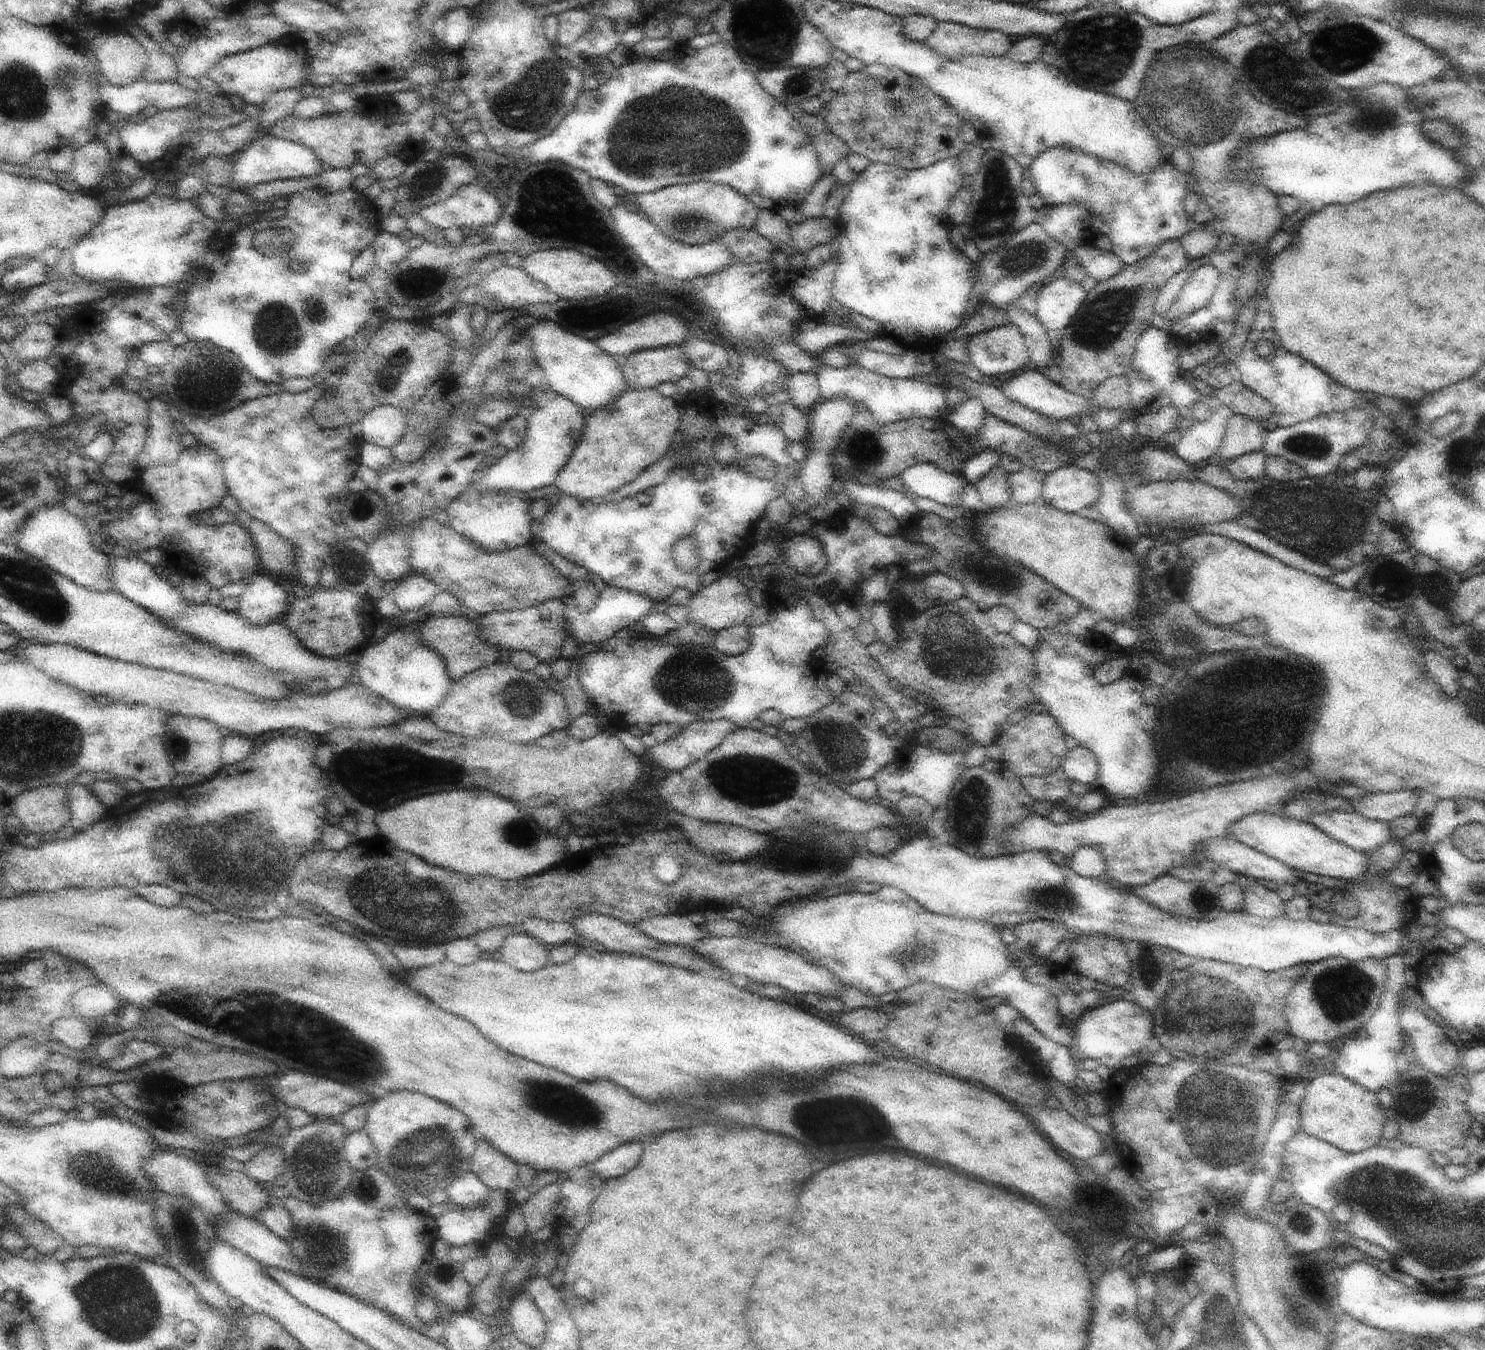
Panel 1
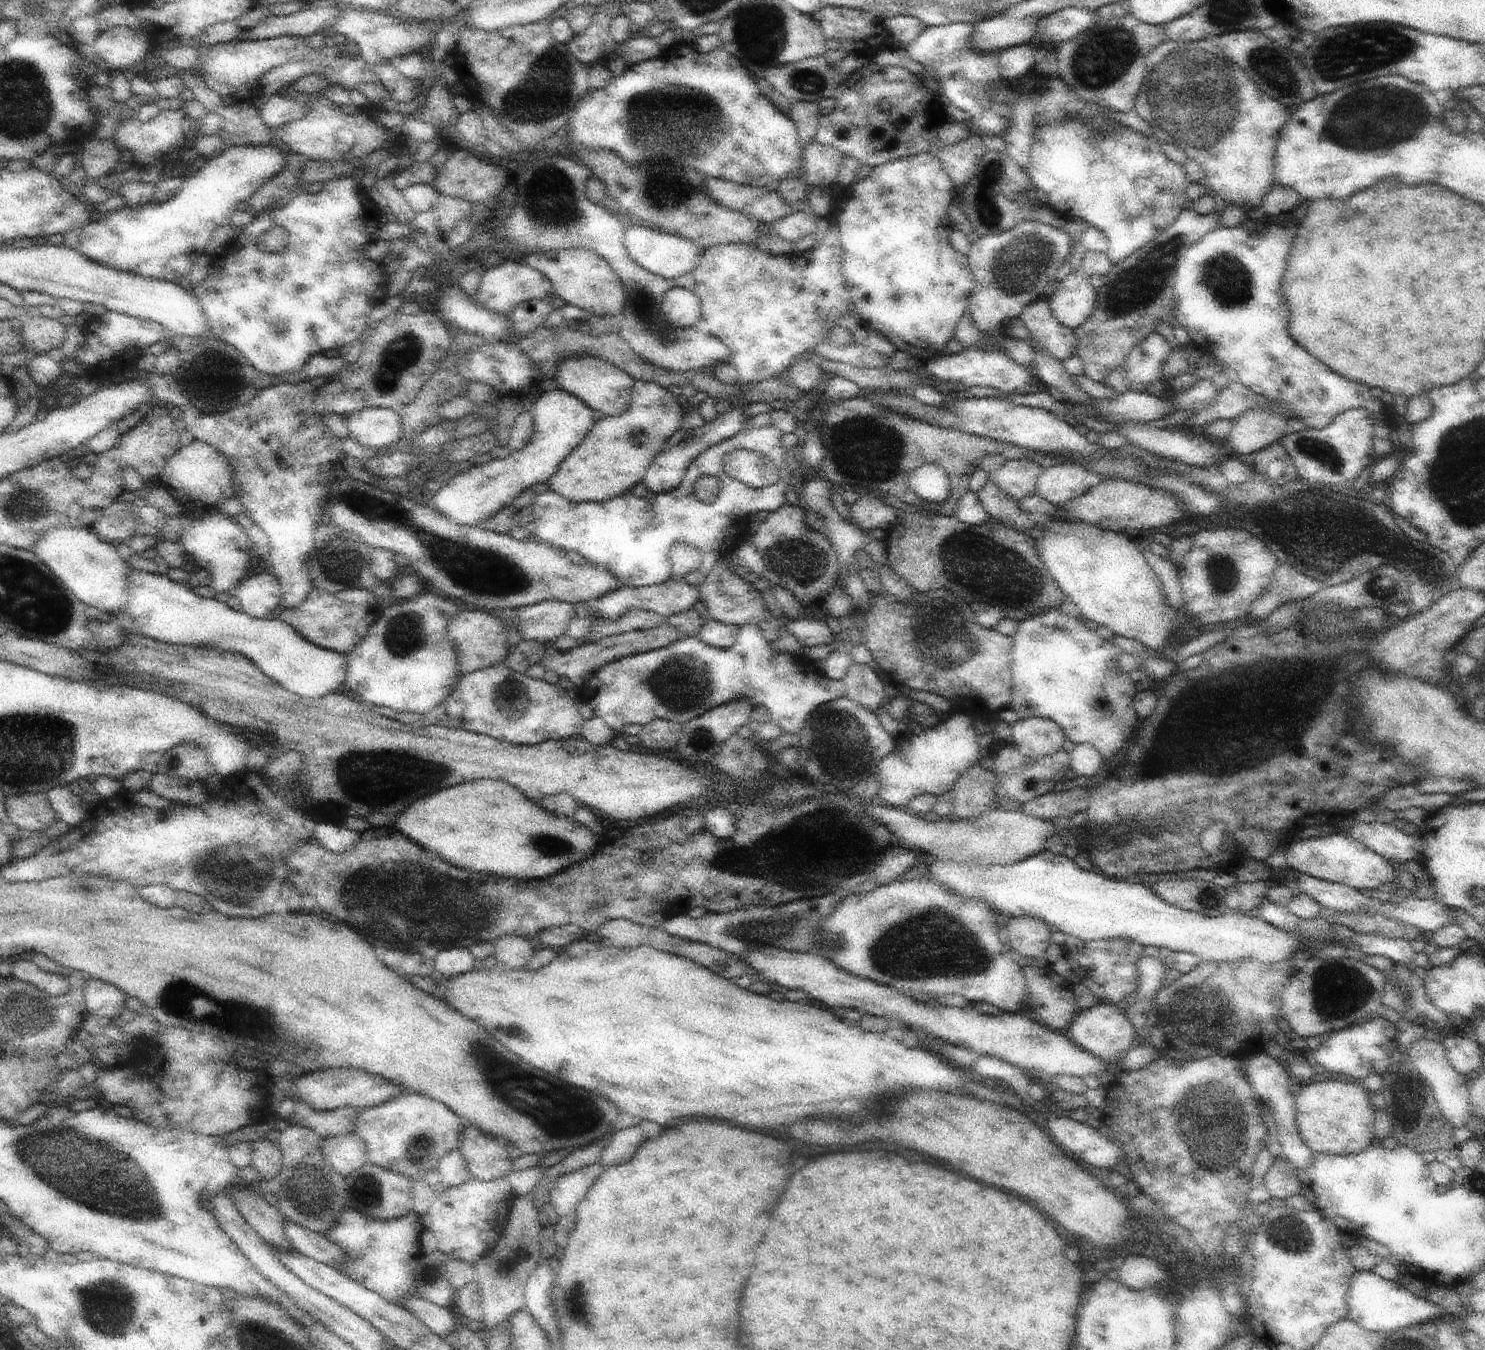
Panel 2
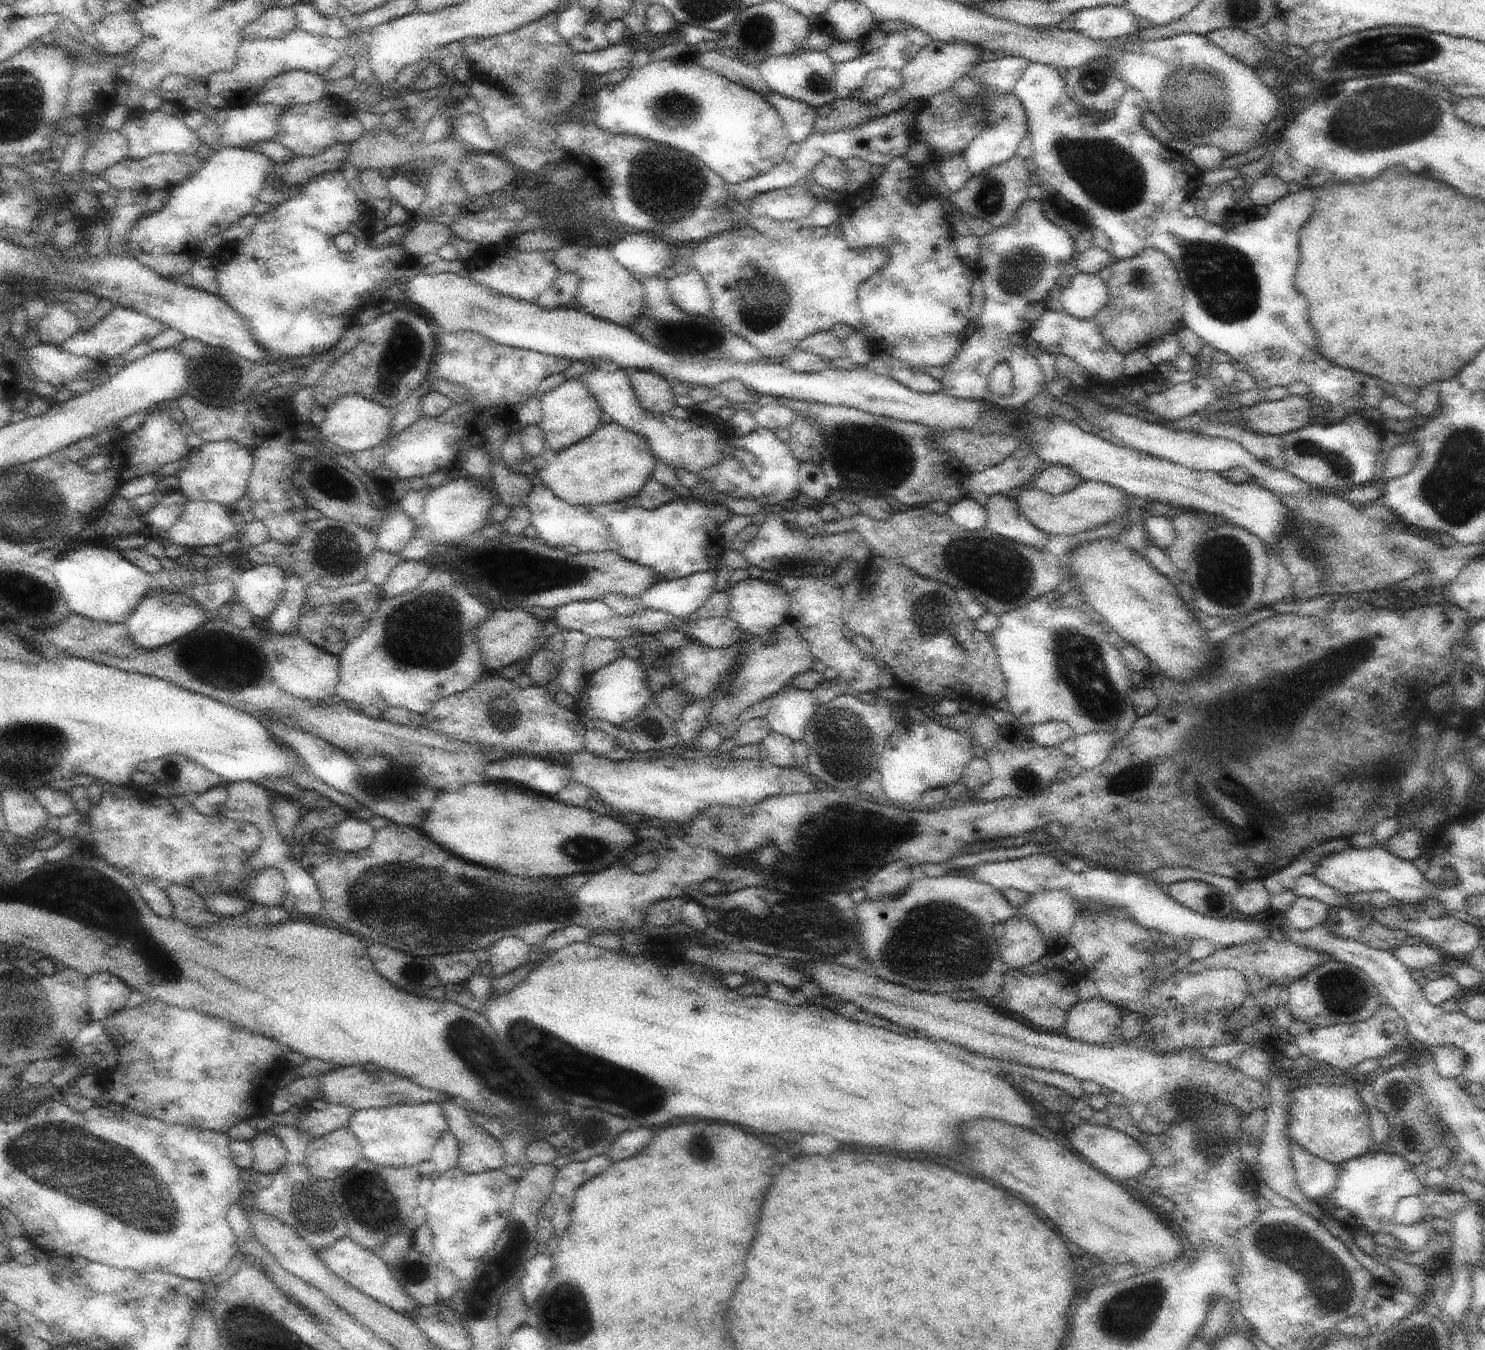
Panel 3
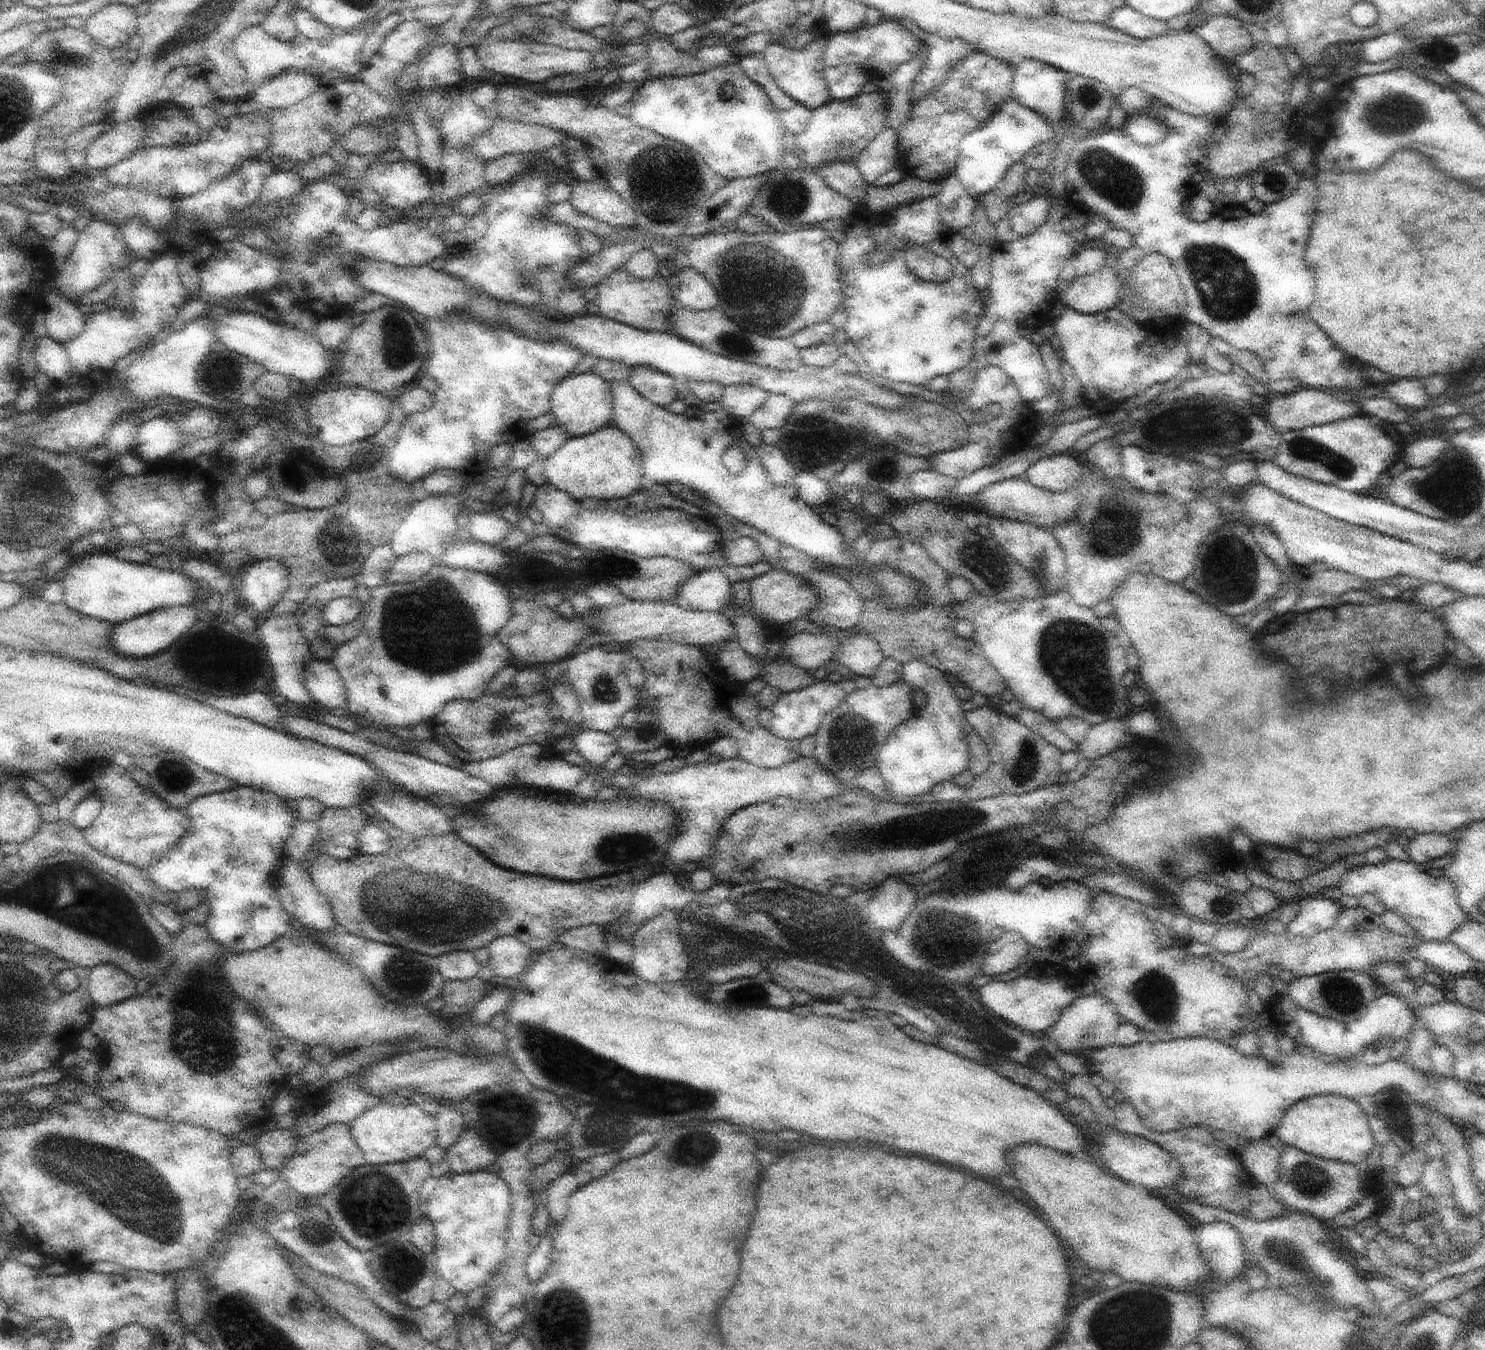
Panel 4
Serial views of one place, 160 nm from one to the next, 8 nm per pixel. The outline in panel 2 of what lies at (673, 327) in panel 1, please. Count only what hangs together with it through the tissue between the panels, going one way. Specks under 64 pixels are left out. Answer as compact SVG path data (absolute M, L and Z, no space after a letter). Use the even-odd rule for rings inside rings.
M678 286L664 295L659 311L663 319L676 329L695 327L702 318L698 295Z

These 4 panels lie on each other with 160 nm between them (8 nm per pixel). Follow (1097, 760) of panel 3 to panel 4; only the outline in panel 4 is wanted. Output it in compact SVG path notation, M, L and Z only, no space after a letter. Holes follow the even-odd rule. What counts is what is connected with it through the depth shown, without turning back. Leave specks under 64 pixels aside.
M1126 717L1110 719L1090 727L1088 734L1078 745L1083 758L1092 762L1097 758L1113 753L1120 747L1120 742L1128 733L1127 720Z

